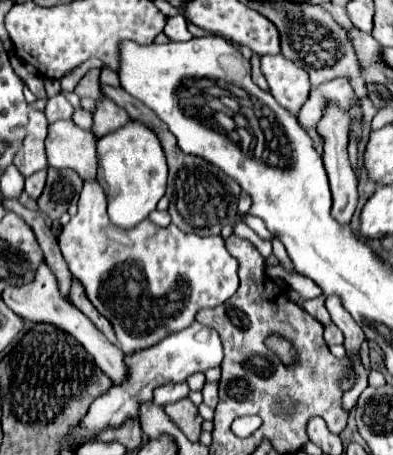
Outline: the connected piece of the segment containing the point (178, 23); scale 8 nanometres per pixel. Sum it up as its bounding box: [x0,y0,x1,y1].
[165,16,191,40]

